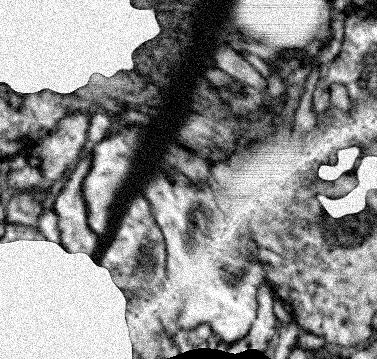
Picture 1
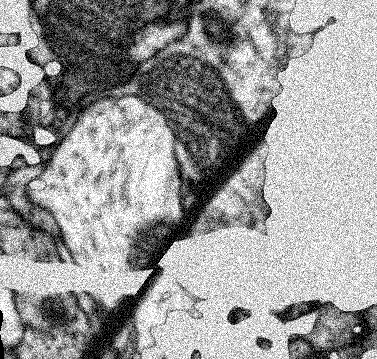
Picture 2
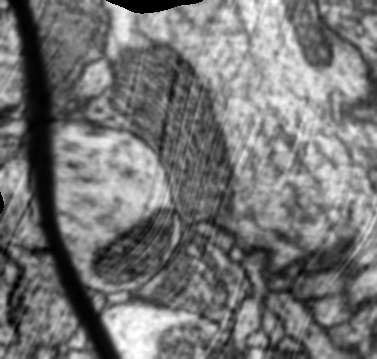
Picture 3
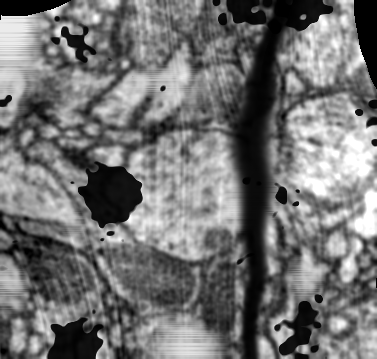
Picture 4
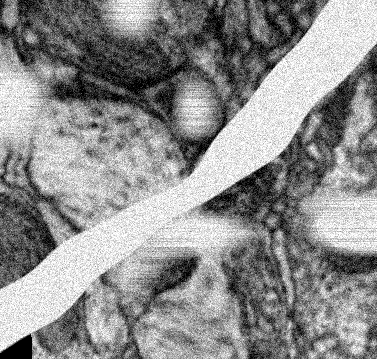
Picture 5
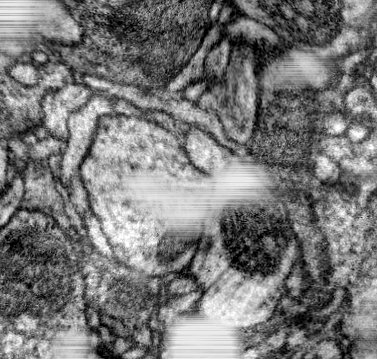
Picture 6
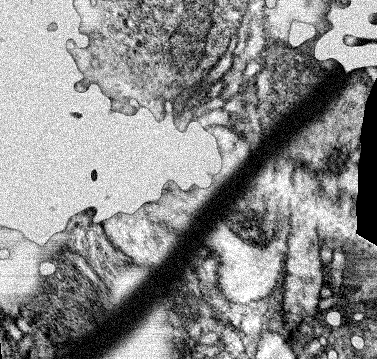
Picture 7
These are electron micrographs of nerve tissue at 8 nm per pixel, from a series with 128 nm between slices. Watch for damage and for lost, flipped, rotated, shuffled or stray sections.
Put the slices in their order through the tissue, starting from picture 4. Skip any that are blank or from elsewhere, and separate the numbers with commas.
4, 7, 6, 1, 5, 2, 3

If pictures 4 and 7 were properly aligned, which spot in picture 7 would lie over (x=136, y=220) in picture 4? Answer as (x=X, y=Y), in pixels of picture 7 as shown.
(x=120, y=223)

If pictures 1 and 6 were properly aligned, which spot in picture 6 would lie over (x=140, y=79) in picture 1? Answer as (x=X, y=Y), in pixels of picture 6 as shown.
(x=111, y=68)

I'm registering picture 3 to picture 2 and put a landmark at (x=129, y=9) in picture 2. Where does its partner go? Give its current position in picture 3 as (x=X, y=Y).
(x=108, y=19)

